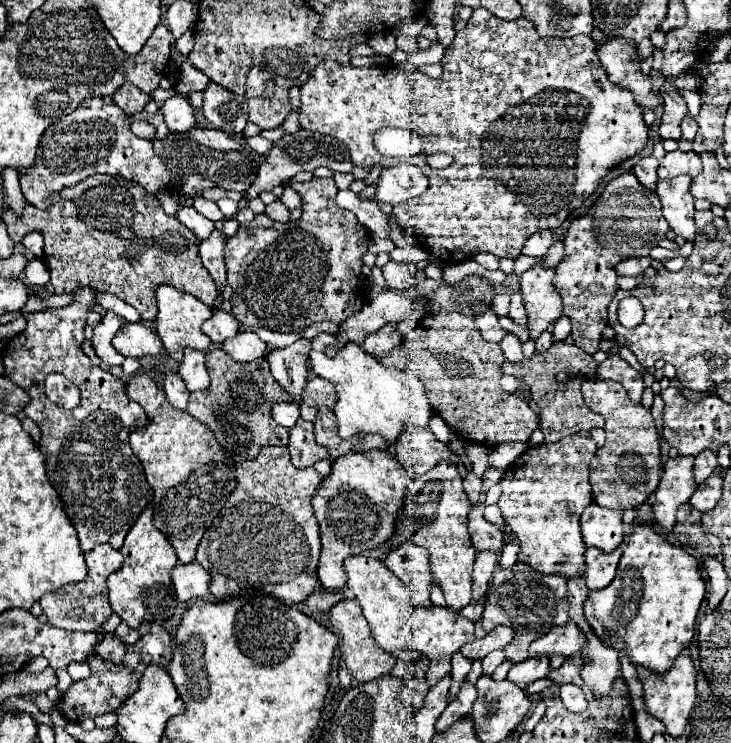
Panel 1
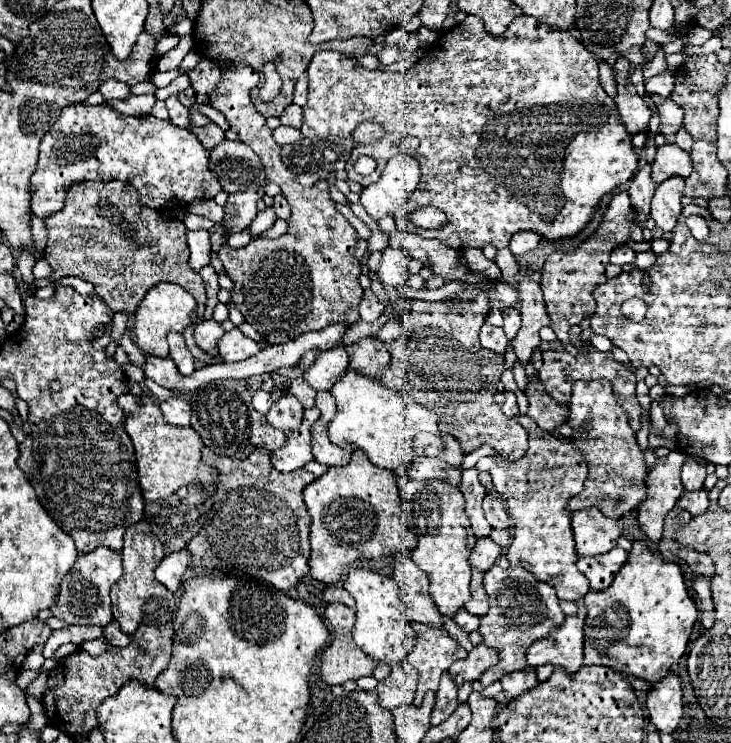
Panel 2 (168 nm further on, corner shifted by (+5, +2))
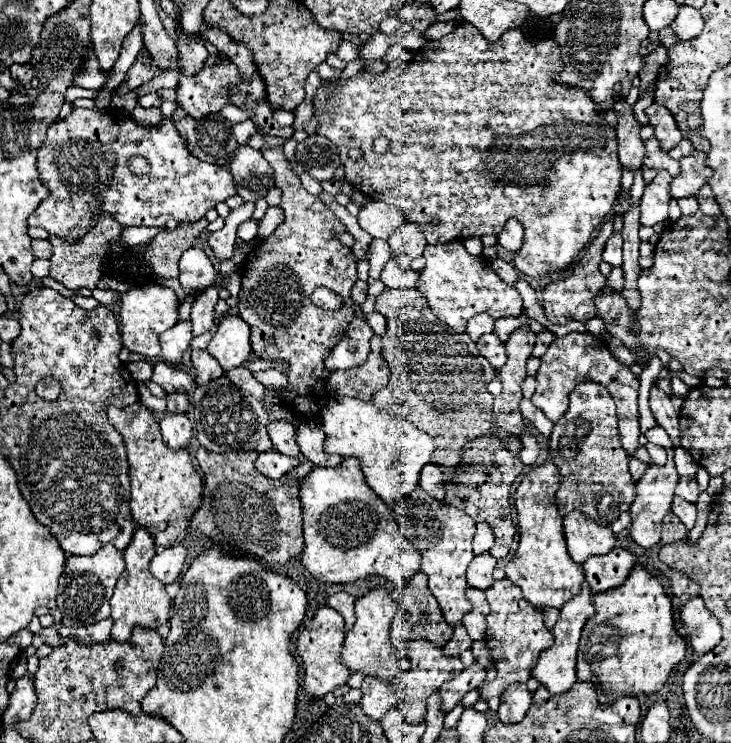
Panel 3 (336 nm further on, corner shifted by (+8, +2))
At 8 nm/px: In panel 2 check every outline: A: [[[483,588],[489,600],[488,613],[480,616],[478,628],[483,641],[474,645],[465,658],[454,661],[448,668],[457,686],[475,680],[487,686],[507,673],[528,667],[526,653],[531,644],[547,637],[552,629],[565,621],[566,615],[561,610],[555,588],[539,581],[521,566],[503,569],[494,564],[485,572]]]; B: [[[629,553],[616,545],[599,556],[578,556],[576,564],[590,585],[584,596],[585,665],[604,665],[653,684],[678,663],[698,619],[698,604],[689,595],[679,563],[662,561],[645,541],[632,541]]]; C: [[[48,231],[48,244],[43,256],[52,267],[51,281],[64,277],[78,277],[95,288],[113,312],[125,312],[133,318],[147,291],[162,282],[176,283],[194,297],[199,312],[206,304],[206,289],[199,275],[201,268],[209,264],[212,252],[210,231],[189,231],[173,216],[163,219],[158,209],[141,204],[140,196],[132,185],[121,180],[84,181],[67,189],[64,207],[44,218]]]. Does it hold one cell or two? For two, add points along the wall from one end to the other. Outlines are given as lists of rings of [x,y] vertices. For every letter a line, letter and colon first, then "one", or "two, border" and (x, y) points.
A: two, border (482, 643), (494, 647), (498, 657), (496, 663), (485, 670), (478, 679)
B: two, border (628, 553), (608, 586), (602, 591), (590, 591)
C: two, border (187, 230), (185, 232), (185, 239), (189, 252), (188, 263), (198, 272)

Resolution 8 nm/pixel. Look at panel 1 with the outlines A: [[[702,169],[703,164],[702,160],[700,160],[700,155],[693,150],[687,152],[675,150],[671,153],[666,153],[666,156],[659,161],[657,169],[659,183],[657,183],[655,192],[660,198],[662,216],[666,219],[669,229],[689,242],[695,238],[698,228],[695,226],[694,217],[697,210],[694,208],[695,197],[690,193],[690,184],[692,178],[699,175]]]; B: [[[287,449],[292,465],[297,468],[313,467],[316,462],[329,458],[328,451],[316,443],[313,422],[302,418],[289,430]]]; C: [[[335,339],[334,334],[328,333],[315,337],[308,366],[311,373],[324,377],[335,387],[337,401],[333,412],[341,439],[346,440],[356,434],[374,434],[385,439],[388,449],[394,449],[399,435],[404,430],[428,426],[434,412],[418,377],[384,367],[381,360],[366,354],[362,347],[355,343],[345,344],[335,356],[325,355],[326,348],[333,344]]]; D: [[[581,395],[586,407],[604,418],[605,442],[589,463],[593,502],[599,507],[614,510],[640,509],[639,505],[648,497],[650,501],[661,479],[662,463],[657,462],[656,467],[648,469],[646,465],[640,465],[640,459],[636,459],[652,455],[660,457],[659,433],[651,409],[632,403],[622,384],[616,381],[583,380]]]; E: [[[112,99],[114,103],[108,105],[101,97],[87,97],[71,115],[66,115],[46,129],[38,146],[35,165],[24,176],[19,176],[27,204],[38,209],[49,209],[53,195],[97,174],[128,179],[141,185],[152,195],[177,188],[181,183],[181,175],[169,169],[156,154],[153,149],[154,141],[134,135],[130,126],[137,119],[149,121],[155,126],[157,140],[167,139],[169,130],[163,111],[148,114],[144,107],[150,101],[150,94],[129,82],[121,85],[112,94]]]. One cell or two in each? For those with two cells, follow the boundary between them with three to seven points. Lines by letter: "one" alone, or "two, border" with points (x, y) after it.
A: two, border (691, 178), (688, 175), (677, 175), (672, 178), (659, 180)
B: one
C: one
D: one
E: two, border (113, 103), (128, 114), (143, 110)

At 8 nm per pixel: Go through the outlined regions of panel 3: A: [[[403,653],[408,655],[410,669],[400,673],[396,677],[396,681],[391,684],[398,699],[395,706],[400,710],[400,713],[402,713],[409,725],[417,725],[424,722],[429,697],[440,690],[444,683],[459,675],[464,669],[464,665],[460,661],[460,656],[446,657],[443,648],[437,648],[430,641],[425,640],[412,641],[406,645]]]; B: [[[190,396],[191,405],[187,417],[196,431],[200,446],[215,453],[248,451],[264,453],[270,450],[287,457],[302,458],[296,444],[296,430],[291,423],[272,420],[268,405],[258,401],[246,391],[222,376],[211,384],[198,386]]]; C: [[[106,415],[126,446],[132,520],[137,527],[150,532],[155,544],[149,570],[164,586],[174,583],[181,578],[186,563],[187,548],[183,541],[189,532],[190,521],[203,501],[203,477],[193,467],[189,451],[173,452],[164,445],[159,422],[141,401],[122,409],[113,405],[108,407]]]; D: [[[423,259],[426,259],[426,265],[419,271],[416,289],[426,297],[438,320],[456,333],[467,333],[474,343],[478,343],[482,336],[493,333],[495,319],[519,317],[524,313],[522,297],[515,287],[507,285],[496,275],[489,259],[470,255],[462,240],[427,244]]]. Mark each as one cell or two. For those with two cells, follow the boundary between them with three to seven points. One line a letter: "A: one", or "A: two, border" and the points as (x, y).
A: one
B: two, border (271, 419), (266, 427), (273, 449)
C: two, border (182, 544), (178, 542), (170, 546), (155, 548)
D: two, border (494, 320), (485, 313), (476, 314), (466, 324), (465, 332)

